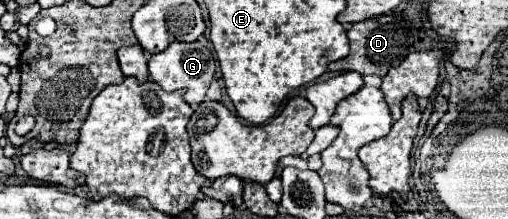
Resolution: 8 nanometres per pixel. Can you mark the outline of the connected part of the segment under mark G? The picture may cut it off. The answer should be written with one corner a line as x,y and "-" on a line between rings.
174,41
172,45
168,45
168,49
164,49
162,53
154,53
150,57
148,69
150,69
150,77
164,91
186,89
185,101
190,105
198,105
206,99
208,85
210,85
210,81
214,79
214,73
216,73
216,61
214,61
214,53
200,41
192,41
192,43

